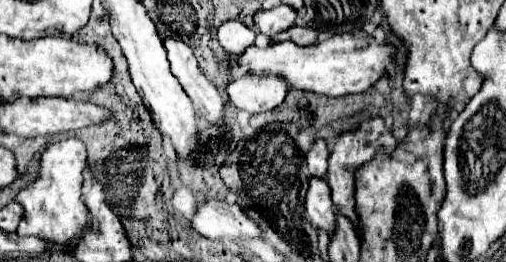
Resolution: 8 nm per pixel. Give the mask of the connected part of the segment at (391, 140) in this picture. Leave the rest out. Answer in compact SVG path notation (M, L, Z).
M371 117L367 121L361 121L359 127L351 133L341 133L337 139L335 139L335 145L333 149L329 151L329 169L327 169L327 183L331 187L331 193L333 193L333 205L335 209L349 217L357 229L357 215L355 215L355 199L353 199L353 191L355 191L355 185L353 185L353 173L359 165L367 163L373 159L375 151L393 151L395 149L395 137L391 135L391 129L387 129L385 125L385 119L383 117Z

